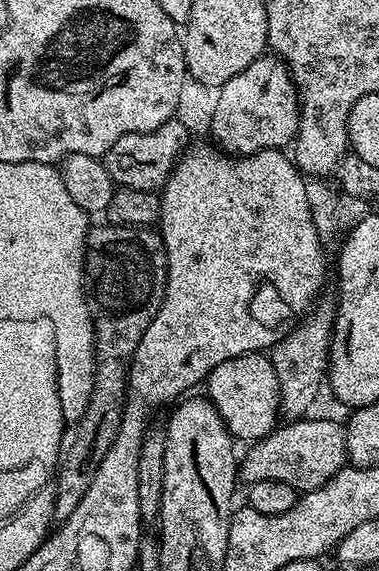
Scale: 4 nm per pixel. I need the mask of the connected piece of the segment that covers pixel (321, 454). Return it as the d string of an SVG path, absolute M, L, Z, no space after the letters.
M319 417L316 421L312 419L291 419L286 423L280 424L271 430L269 435L265 435L259 441L250 446L247 454L242 454L241 460L237 465L237 477L240 482L248 486L253 483L261 483L265 479L273 479L277 483L289 483L297 491L306 491L309 489L319 489L337 471L341 471L348 464L347 460L347 431L342 424L330 421L327 417Z

